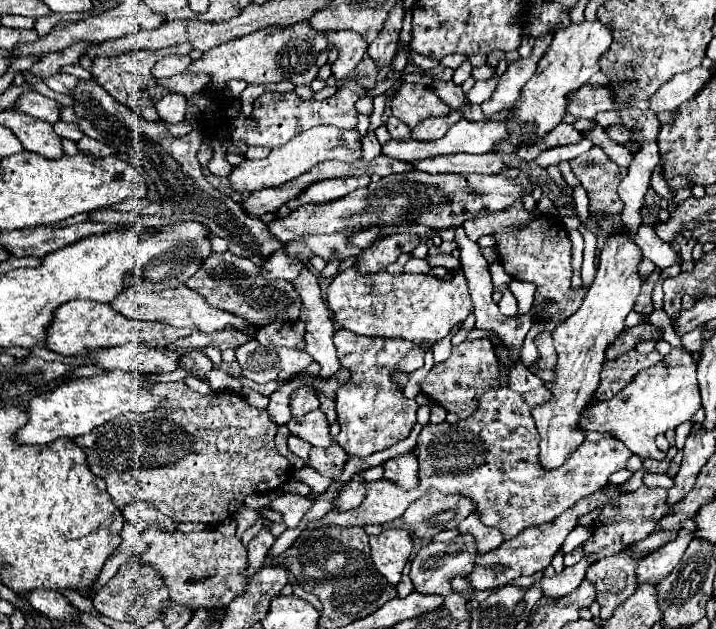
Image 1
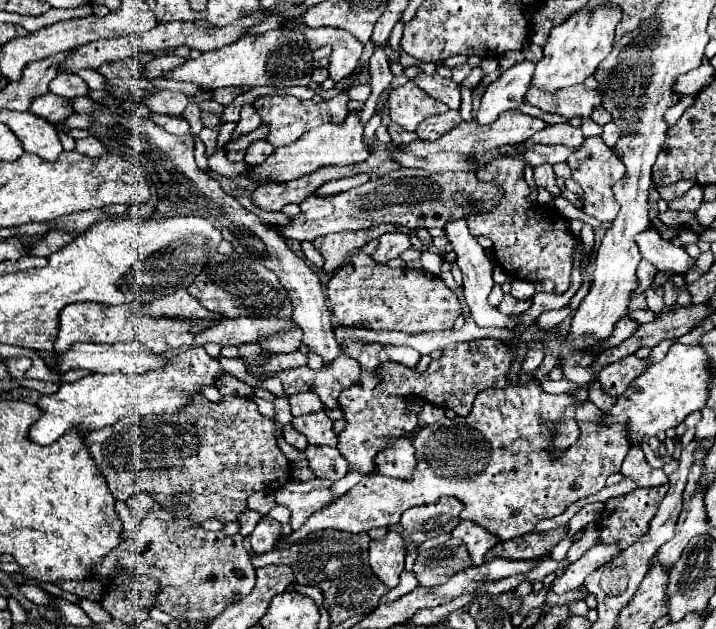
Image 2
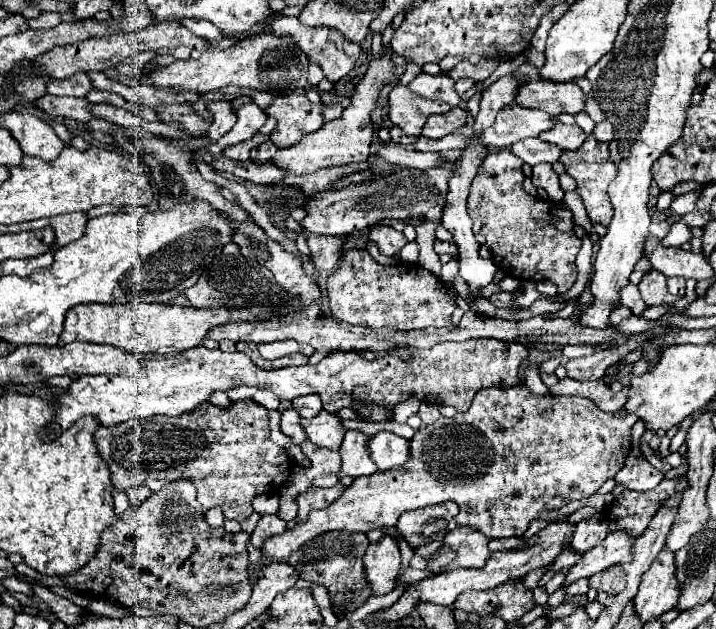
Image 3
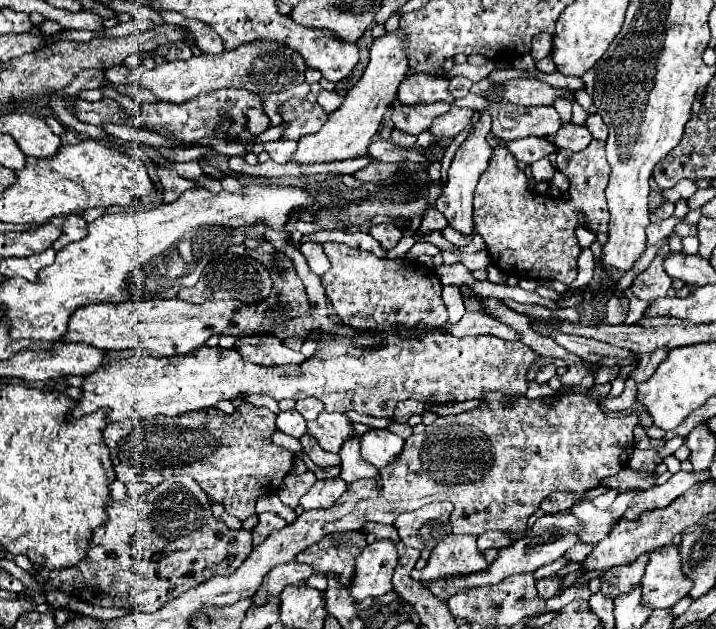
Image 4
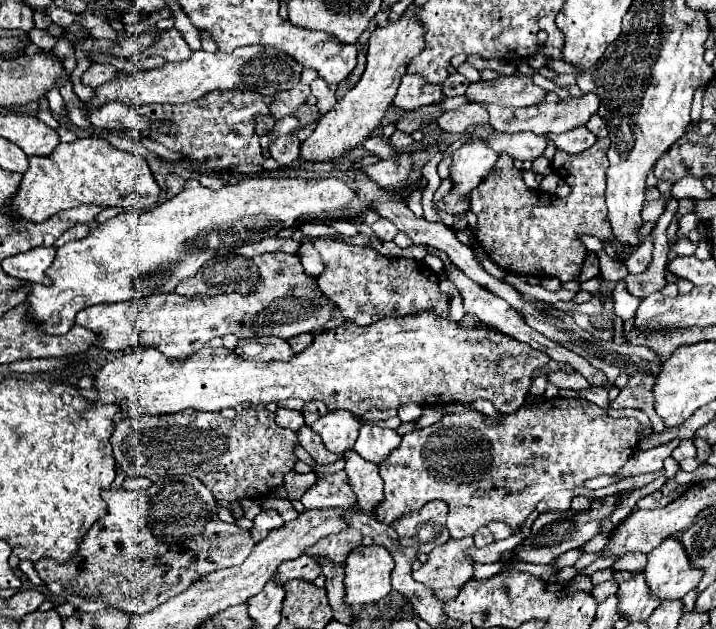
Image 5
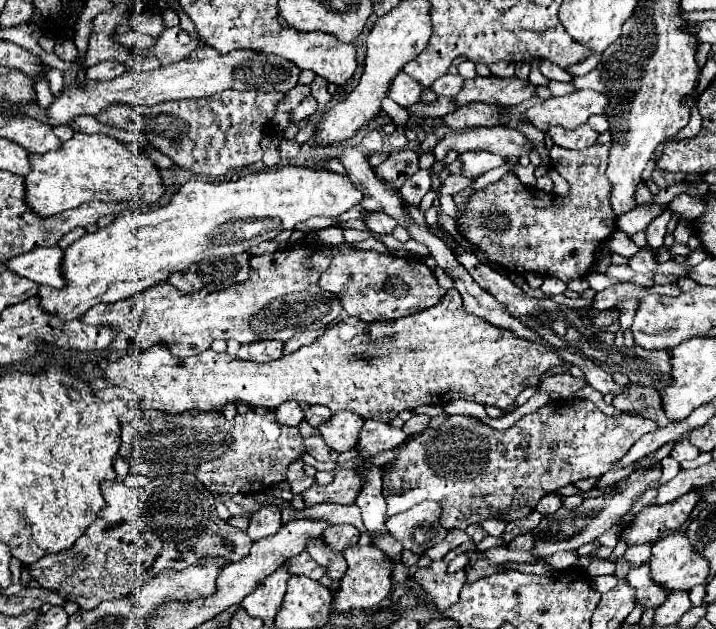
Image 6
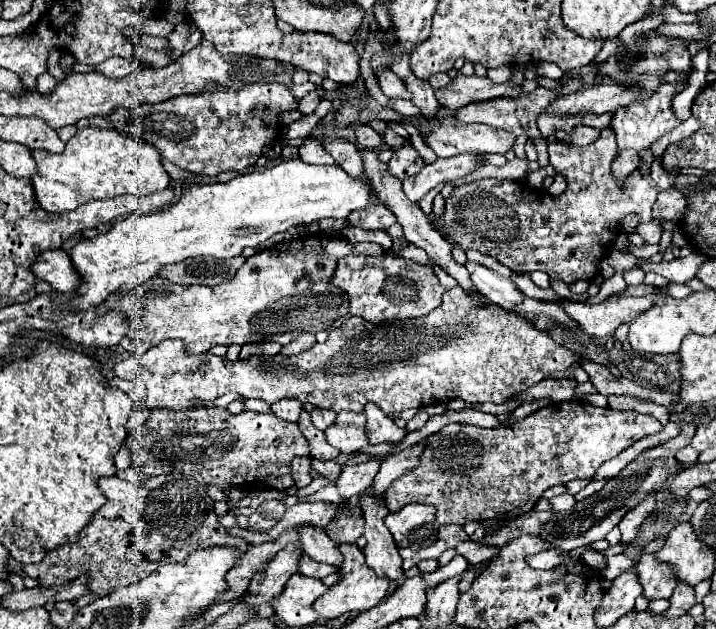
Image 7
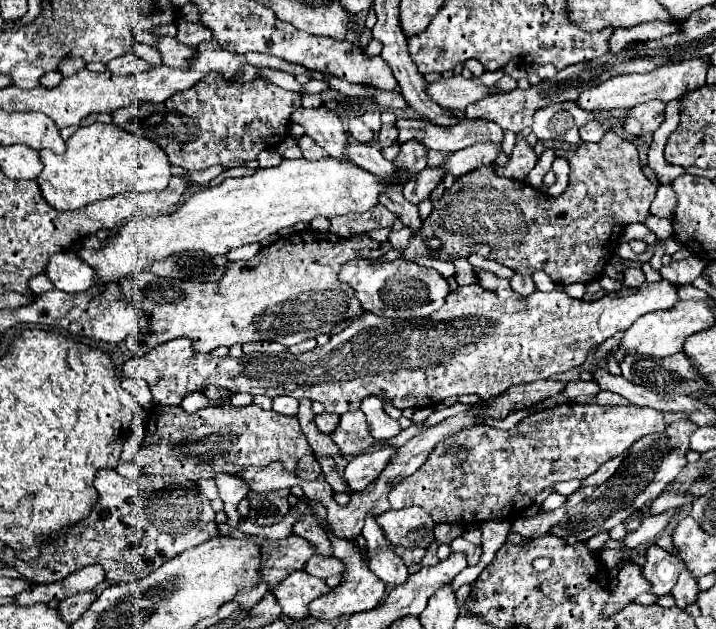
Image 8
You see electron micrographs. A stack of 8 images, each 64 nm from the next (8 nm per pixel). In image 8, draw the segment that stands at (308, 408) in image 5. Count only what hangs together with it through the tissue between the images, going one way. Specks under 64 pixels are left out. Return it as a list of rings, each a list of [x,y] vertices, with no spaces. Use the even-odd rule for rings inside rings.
[[[322,412],[322,414],[316,414],[316,416],[314,416],[316,426],[318,426],[324,434],[330,434],[332,428],[336,428],[336,420],[340,420],[340,416],[338,416],[338,414],[328,414],[328,412]]]

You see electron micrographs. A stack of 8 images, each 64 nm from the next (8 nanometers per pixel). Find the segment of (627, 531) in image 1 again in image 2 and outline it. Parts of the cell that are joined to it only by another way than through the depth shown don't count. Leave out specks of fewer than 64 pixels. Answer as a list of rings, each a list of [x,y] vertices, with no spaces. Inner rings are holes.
[[[668,484],[658,486],[658,488],[636,488],[634,492],[626,494],[626,496],[618,496],[618,498],[610,498],[604,504],[604,512],[598,520],[598,528],[600,528],[600,536],[598,542],[600,544],[618,544],[618,548],[628,548],[634,542],[638,542],[650,526],[650,520],[656,514],[656,508],[660,506],[662,498],[668,492]]]

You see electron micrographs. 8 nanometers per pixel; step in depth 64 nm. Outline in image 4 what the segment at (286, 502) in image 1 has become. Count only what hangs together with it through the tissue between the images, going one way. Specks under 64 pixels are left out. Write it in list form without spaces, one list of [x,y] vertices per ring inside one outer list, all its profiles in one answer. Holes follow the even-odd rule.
[[[330,478],[330,480],[320,480],[316,482],[302,498],[300,498],[300,506],[304,510],[312,510],[312,508],[330,508],[344,492],[346,492],[346,484],[340,478]]]

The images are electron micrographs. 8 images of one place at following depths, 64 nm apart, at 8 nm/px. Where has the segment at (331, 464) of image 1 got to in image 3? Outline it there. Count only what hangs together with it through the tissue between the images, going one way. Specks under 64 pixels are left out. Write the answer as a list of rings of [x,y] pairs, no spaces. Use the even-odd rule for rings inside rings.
[[[306,440],[304,444],[302,444],[302,452],[306,454],[306,458],[312,462],[312,466],[310,466],[310,472],[314,474],[314,476],[318,476],[318,474],[340,474],[340,464],[342,464],[342,460],[340,460],[340,454],[338,452],[332,452],[332,450],[328,450],[328,448],[320,448],[320,446],[316,446],[316,444],[312,444],[310,440]]]

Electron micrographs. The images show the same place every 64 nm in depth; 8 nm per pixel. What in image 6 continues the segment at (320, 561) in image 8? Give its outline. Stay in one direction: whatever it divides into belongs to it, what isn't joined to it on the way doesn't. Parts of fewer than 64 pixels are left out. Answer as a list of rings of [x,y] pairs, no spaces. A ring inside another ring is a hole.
[[[302,552],[300,556],[288,560],[288,572],[294,576],[308,576],[312,580],[320,580],[324,576],[324,568],[318,566],[308,552]]]

